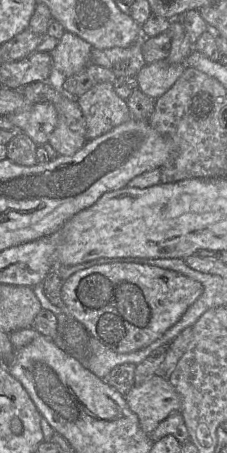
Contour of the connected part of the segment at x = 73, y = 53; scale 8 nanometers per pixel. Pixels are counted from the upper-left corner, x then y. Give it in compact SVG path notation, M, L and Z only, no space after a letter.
M65 31L57 47L51 52L52 65L59 77L72 76L91 63L93 47L77 35Z

